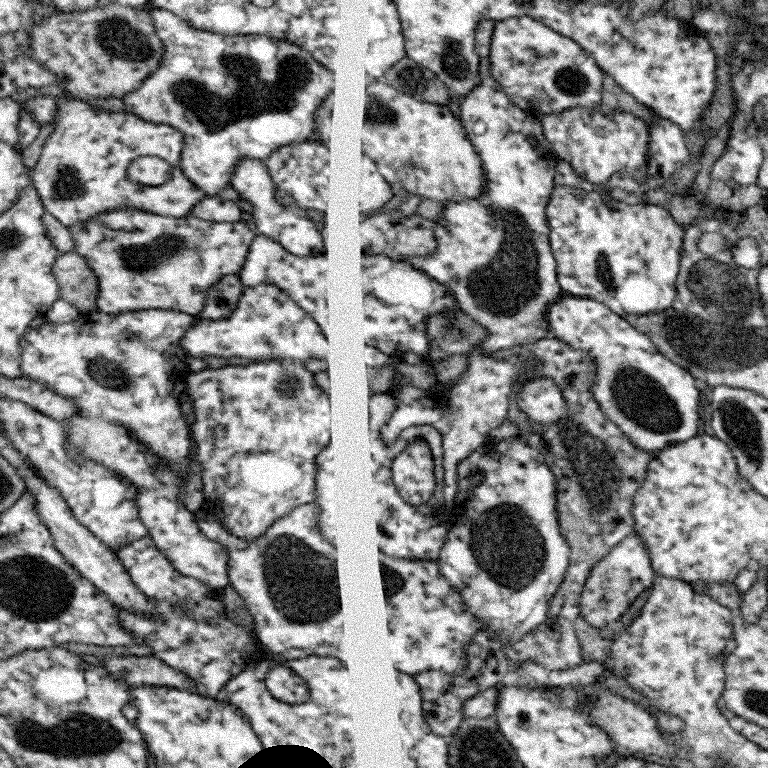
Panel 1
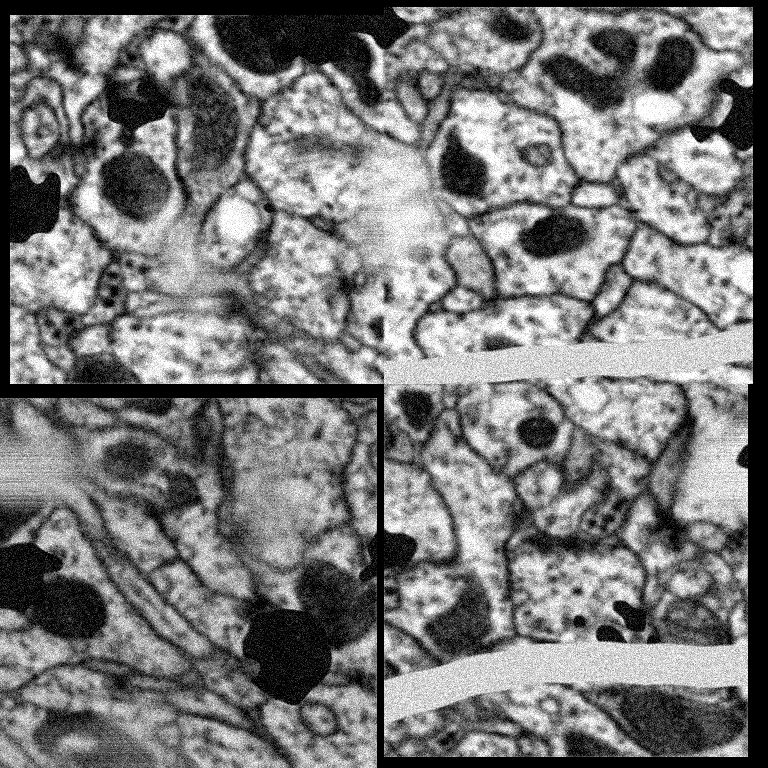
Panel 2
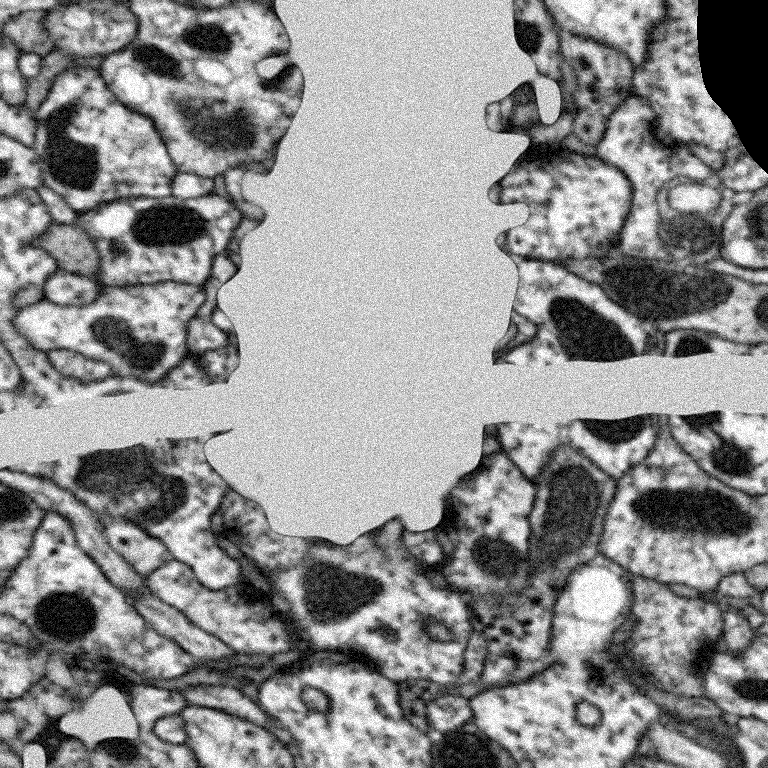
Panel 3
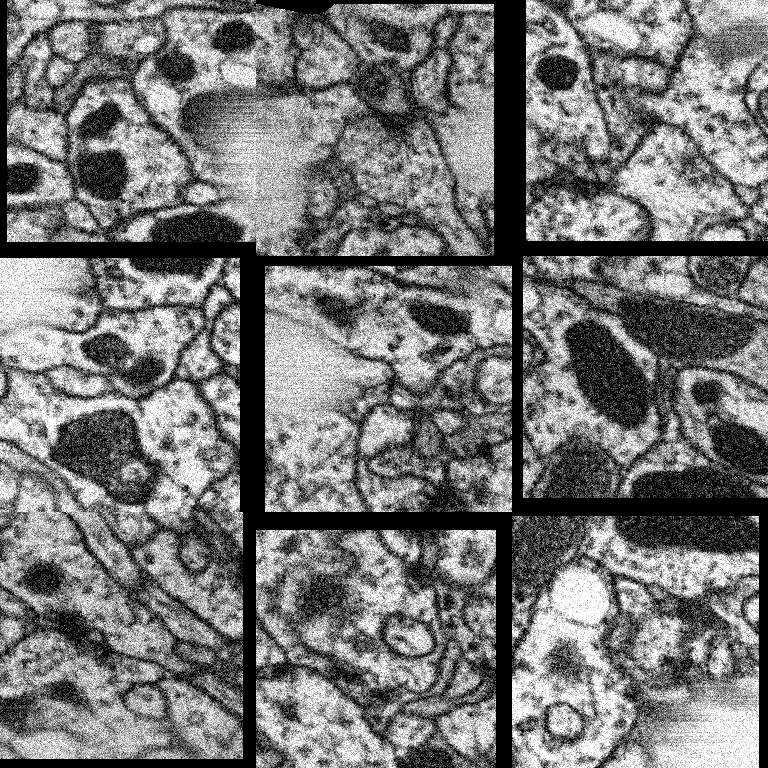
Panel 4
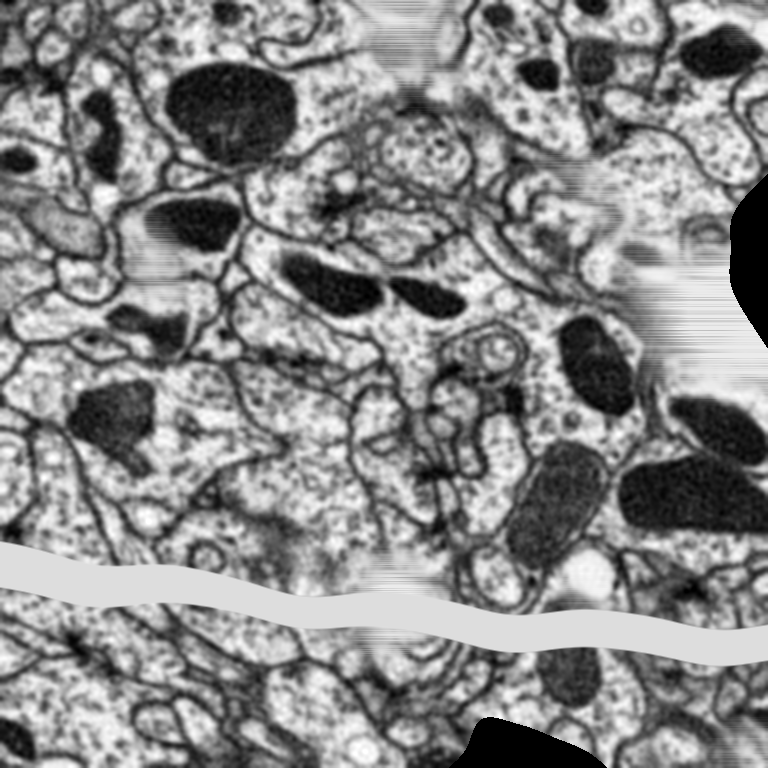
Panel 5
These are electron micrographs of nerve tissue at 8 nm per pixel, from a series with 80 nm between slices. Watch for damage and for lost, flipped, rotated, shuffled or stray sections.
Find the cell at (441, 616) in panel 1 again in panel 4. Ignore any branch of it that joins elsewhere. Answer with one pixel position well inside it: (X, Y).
(345, 617)

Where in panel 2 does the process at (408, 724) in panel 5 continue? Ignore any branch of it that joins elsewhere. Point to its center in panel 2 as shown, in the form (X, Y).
(93, 340)

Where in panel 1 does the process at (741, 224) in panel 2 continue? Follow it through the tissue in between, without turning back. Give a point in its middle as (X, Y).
(391, 235)

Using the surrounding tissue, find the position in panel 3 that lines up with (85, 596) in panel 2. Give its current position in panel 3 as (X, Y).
(82, 603)

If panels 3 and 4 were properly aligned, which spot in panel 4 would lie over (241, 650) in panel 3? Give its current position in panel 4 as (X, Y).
(220, 629)

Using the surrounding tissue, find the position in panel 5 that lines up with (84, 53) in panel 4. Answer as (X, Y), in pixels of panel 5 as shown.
(81, 35)

